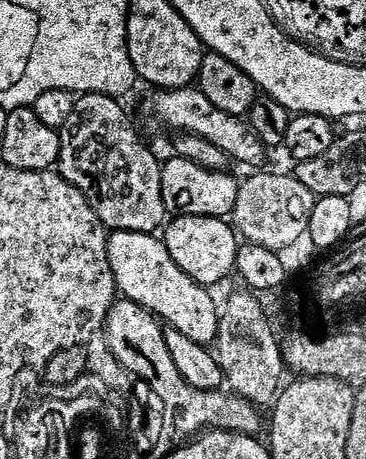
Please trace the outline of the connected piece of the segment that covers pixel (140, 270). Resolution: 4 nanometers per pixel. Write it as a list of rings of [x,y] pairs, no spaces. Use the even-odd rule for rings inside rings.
[[[147,231],[144,237],[112,237],[109,239],[109,262],[117,280],[117,288],[130,301],[145,306],[166,326],[178,329],[185,336],[200,342],[199,333],[205,333],[205,309],[209,302],[205,295],[210,291],[205,288],[197,293],[198,282],[178,265],[169,265],[171,257],[165,257],[169,250],[160,236],[155,237]]]

